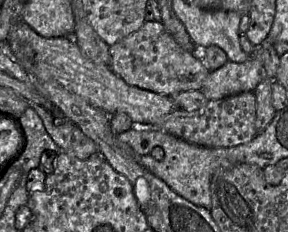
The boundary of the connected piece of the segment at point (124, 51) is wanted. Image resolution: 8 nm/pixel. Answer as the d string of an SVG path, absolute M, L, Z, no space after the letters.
M148 21L132 34L109 46L111 70L127 84L162 95L200 90L210 71L201 55L183 50L162 22Z

